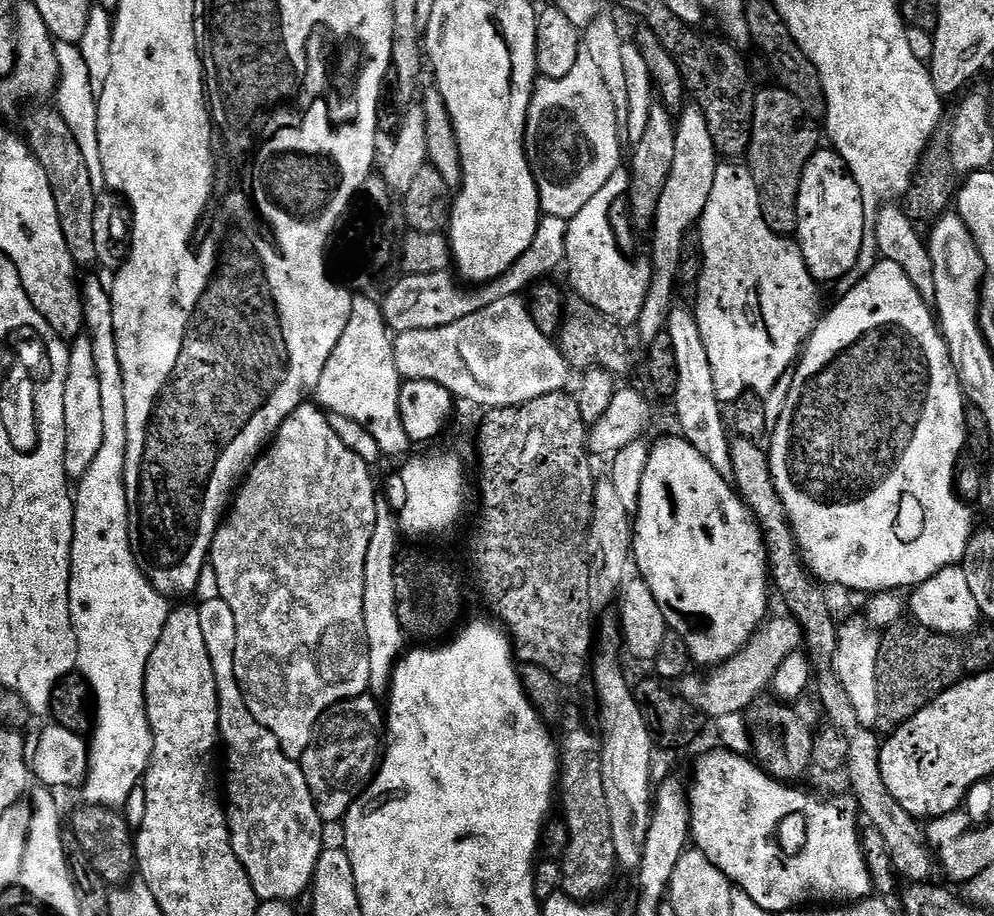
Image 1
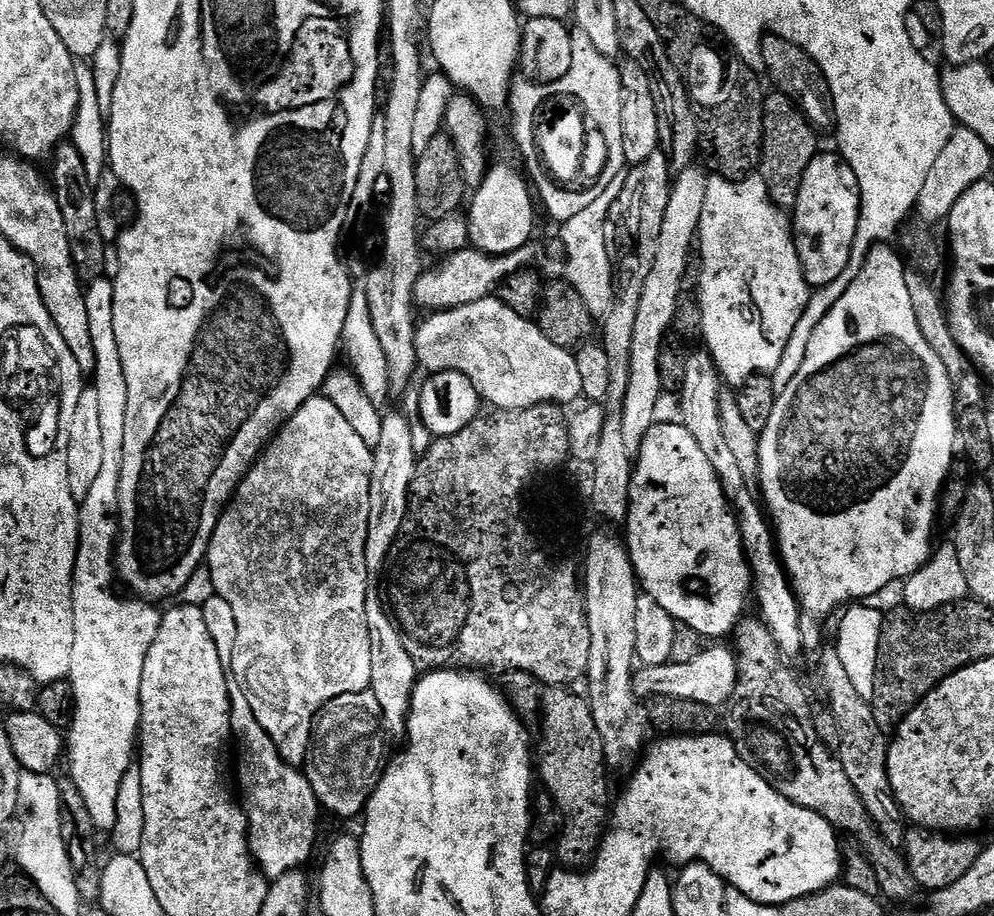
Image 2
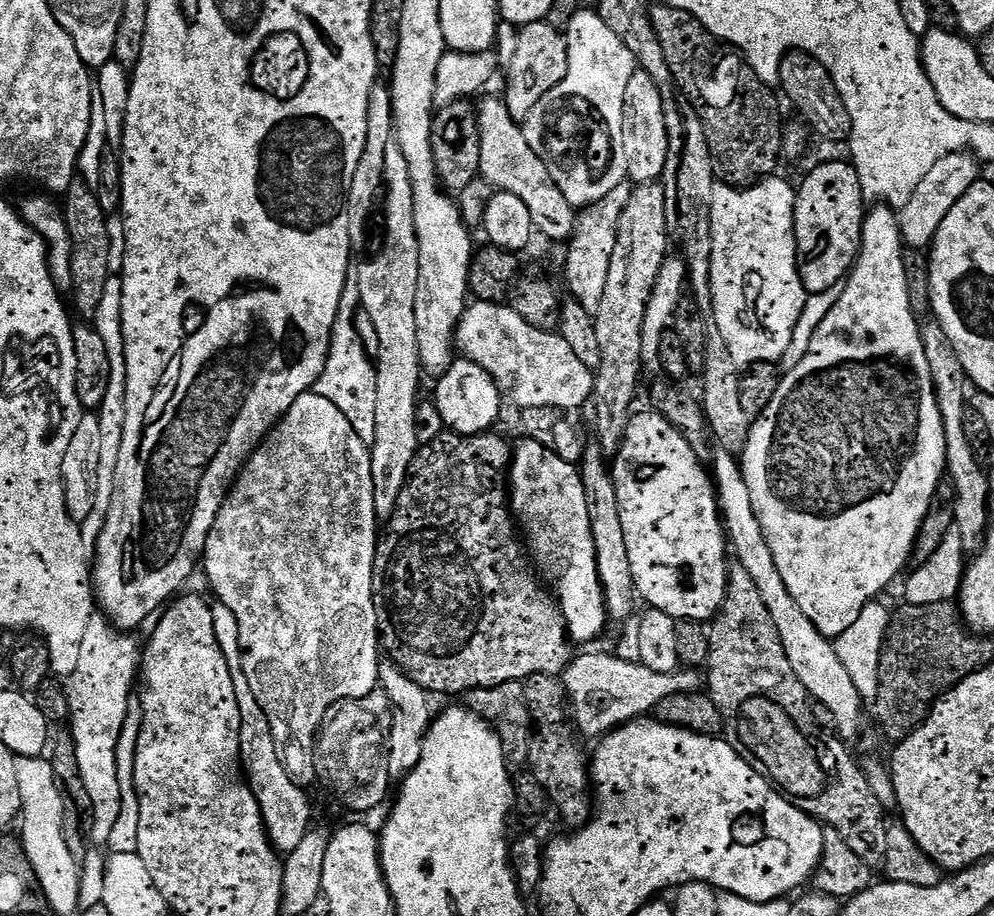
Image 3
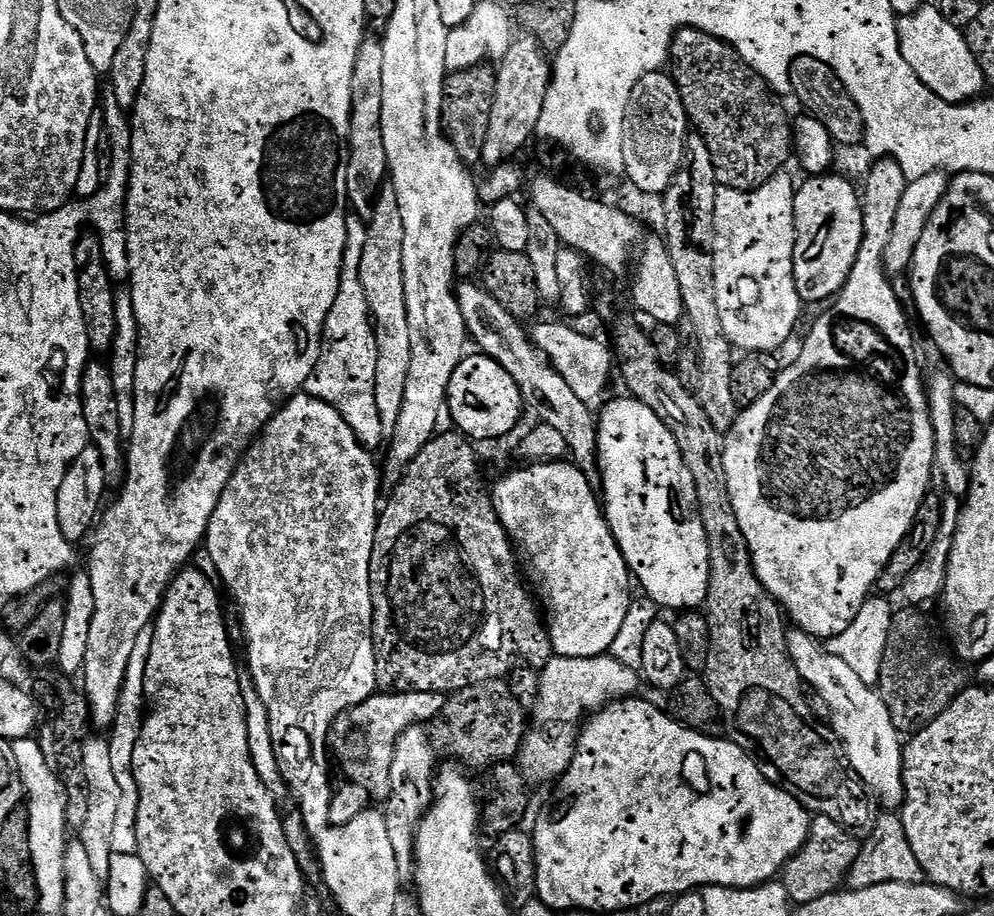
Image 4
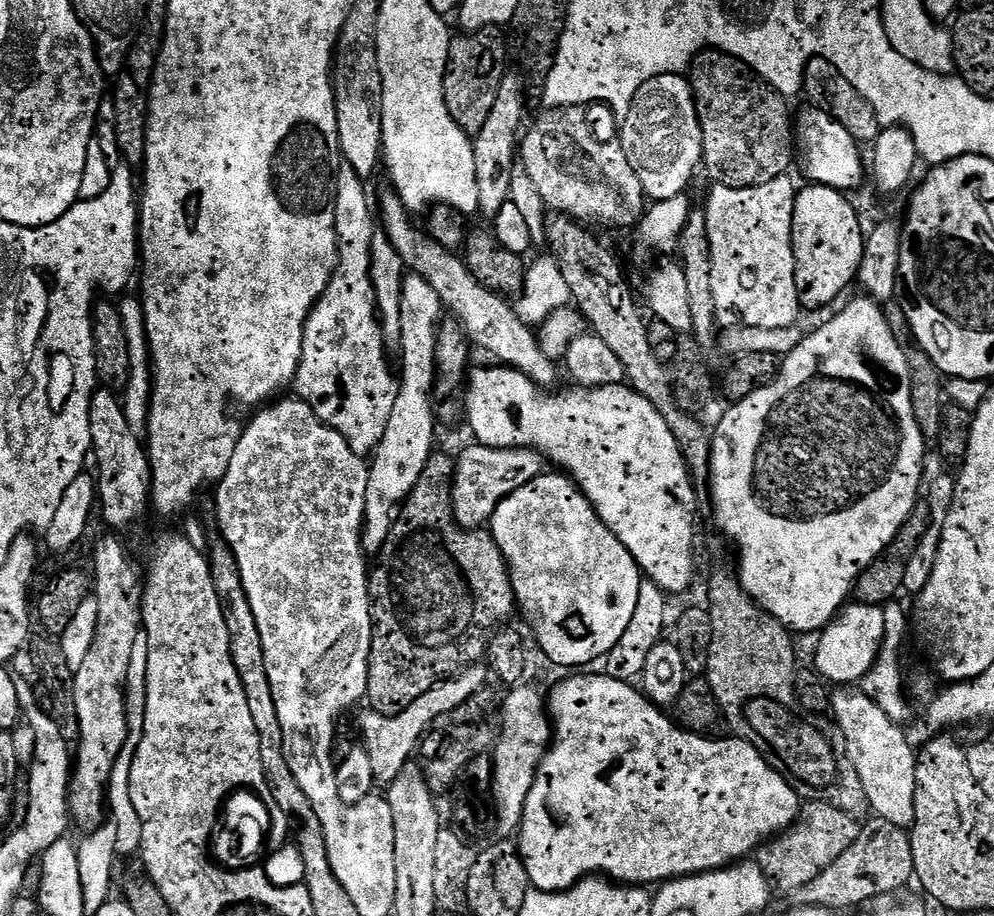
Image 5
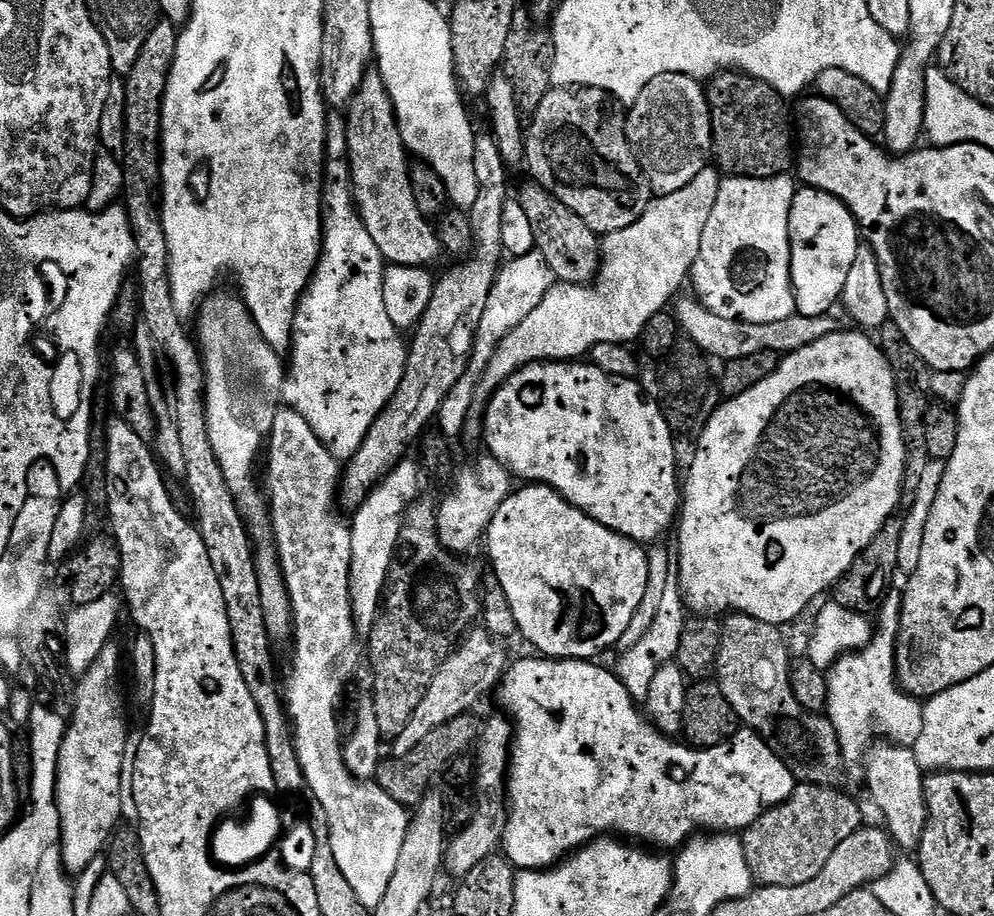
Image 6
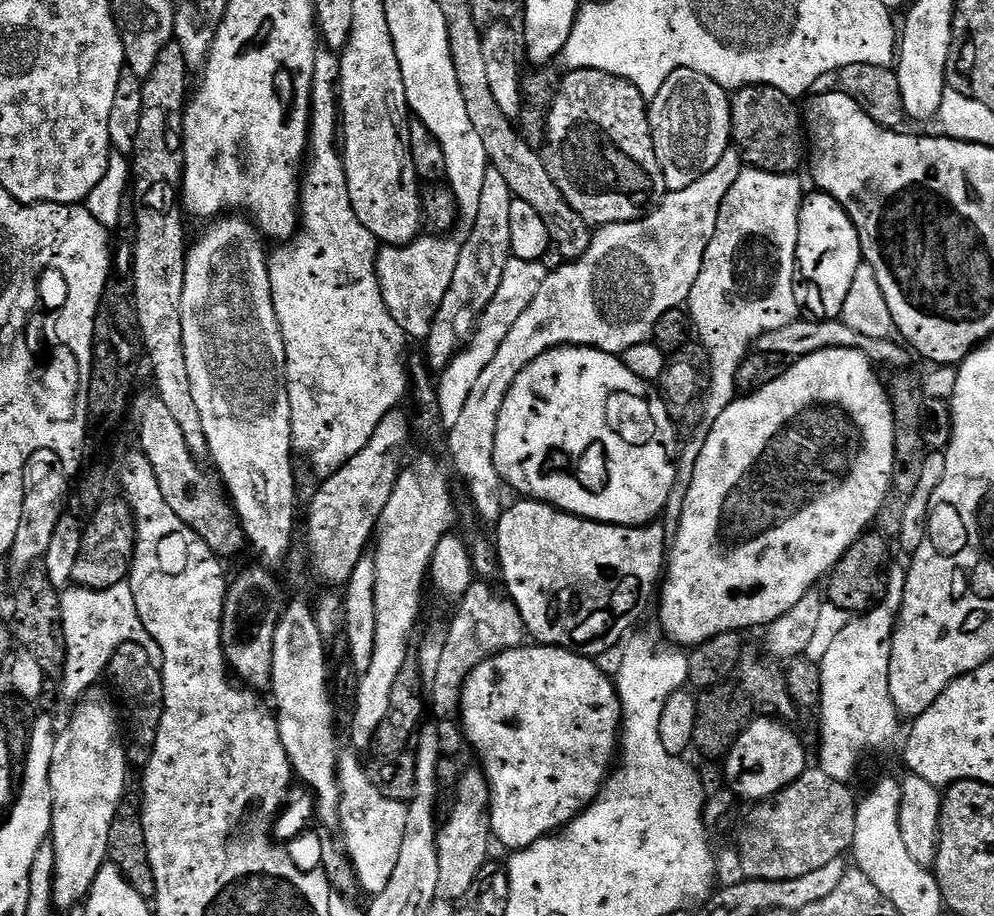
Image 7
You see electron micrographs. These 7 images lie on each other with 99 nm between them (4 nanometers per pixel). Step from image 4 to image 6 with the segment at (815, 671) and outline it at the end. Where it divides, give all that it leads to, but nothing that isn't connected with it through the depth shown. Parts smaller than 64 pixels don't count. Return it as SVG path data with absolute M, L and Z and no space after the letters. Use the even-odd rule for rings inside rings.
M880 742L870 747L867 756L863 760L864 777L868 782L867 795L878 806L878 810L882 810L884 819L883 827L889 836L892 837L892 843L897 849L912 848L919 849L922 842L922 834L926 828L926 818L928 817L928 807L926 806L926 798L924 797L924 778L925 769L921 768L916 760L915 751L911 747L900 747L897 744L889 742Z

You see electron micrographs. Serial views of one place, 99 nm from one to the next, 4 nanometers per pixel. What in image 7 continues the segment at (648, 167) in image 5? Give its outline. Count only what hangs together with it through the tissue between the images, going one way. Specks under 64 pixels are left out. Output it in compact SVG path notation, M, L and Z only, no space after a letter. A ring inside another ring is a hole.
M689 68L674 70L660 83L660 87L651 93L650 103L646 108L648 114L648 135L650 152L654 164L660 167L658 180L665 184L668 192L686 190L695 180L705 176L718 163L730 148L731 109L730 96L720 85L710 78L698 74Z

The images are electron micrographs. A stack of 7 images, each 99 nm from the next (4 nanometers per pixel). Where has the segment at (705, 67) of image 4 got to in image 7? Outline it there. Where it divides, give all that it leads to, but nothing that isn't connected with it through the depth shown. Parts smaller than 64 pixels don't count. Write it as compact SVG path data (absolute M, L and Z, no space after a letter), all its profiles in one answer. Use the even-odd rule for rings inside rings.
M764 84L737 88L730 96L730 140L741 161L759 172L792 174L802 164L802 112L793 97Z

